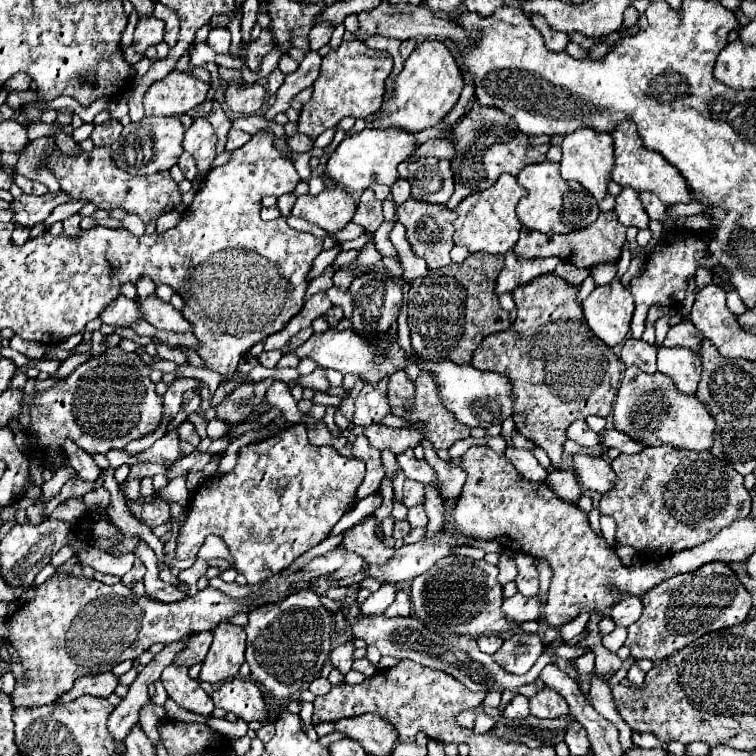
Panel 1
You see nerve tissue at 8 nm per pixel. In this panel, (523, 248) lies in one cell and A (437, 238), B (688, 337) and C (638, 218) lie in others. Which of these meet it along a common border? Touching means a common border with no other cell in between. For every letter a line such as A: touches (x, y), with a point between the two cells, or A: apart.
A: apart
B: apart
C: touches (618, 219)

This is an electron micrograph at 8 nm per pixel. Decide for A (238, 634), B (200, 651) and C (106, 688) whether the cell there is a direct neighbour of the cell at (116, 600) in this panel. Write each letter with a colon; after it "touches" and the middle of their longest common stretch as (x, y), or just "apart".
A: touches (219, 623)
B: touches (200, 631)
C: touches (81, 678)

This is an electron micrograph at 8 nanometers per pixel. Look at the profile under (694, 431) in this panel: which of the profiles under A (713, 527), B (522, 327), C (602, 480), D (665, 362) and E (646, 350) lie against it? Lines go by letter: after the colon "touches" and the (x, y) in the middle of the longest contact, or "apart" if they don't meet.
A: touches (678, 447)
B: touches (617, 389)
C: apart
D: touches (673, 384)
E: touches (640, 369)

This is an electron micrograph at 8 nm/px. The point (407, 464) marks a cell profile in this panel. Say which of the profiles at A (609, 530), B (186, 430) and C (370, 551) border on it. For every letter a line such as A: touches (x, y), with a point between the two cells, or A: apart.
A: apart
B: apart
C: apart

